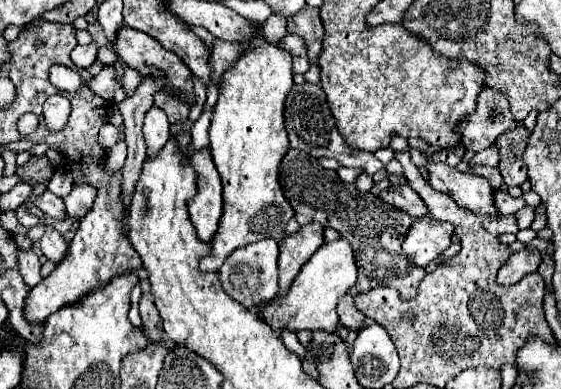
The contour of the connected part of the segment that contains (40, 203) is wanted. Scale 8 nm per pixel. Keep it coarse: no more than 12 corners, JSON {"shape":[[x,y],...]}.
{"shape":[[45,191],[33,205],[49,217],[63,219],[63,199]]}

